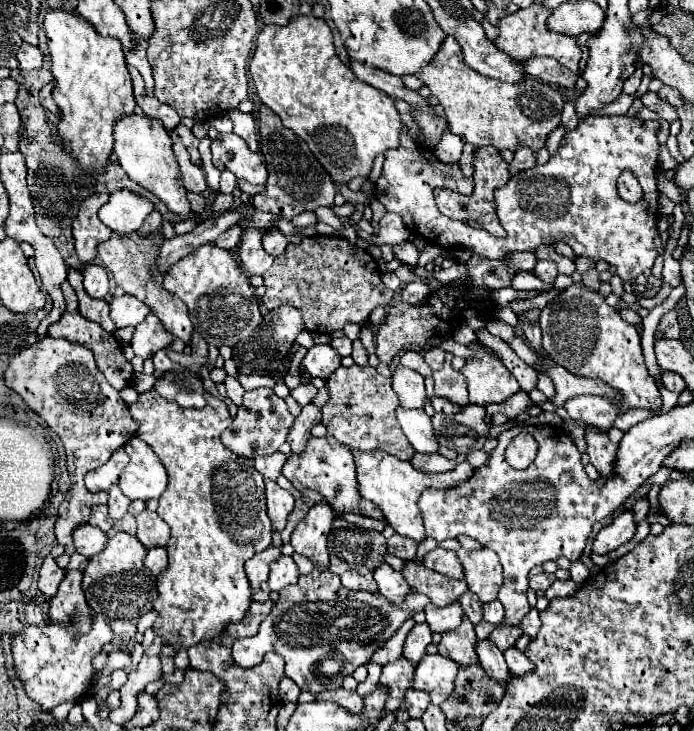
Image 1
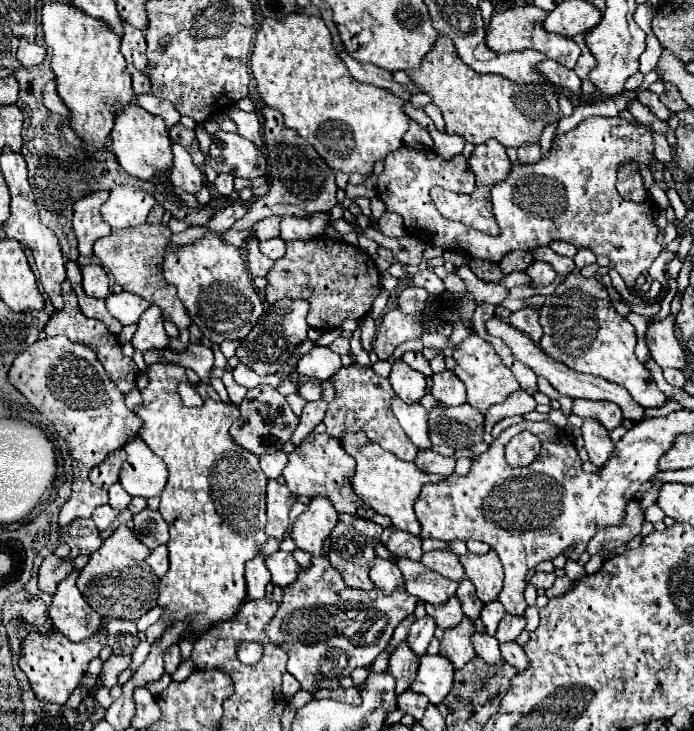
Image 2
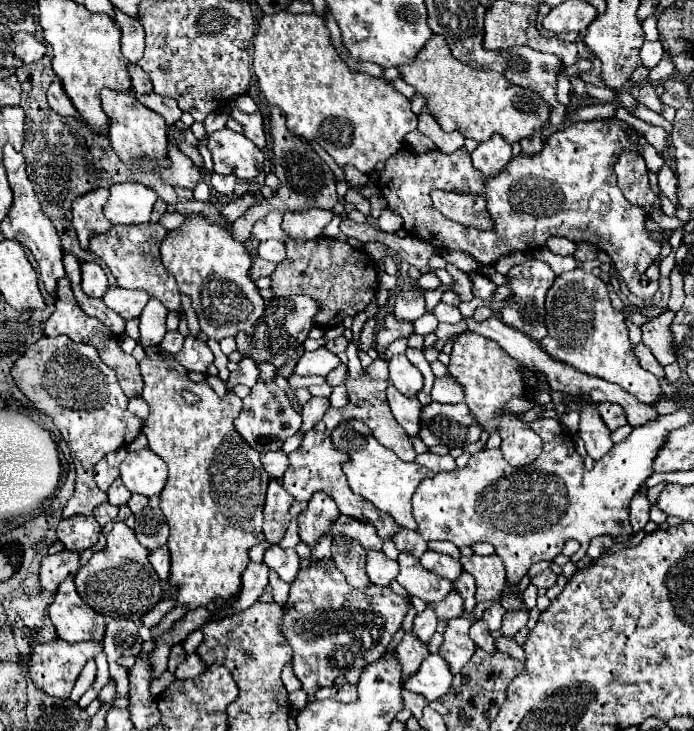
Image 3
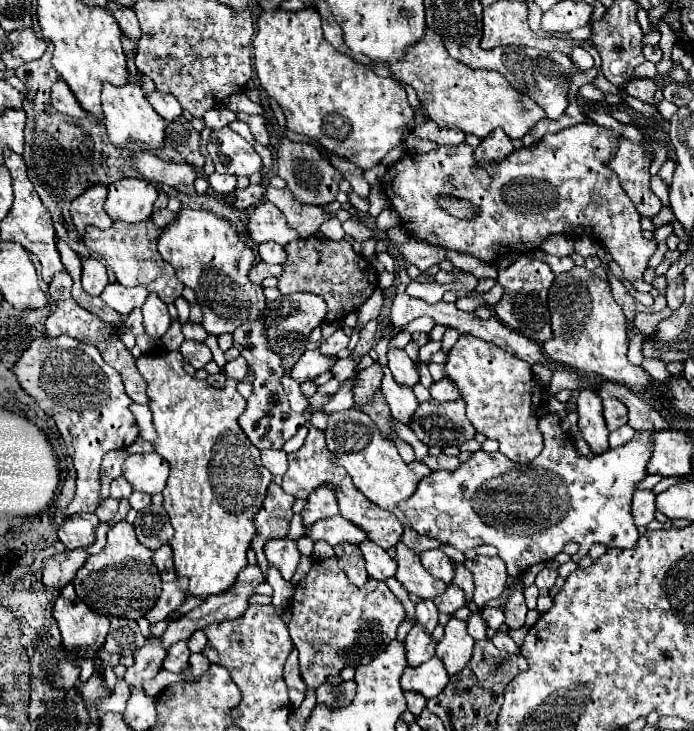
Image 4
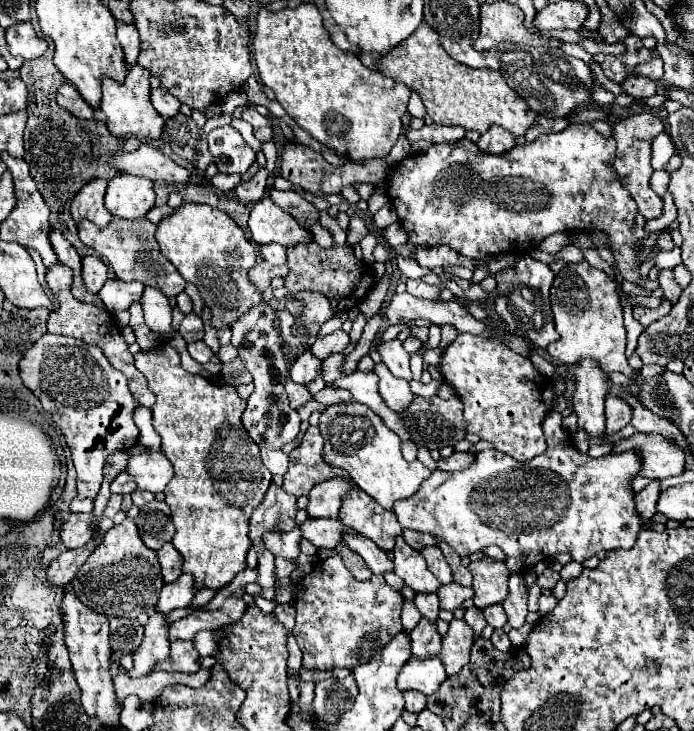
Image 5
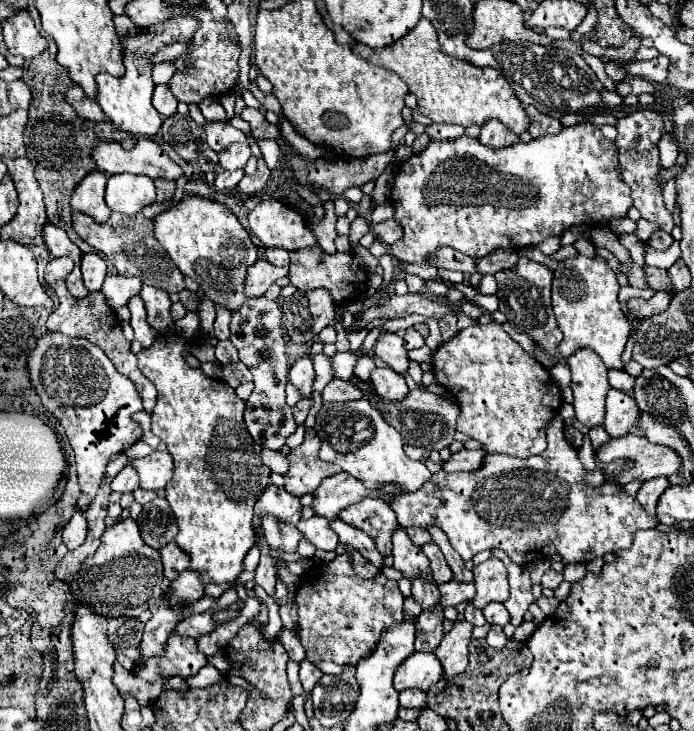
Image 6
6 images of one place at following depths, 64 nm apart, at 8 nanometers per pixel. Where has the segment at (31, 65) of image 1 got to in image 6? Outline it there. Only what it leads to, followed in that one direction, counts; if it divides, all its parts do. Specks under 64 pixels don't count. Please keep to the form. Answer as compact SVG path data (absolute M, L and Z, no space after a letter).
M16 12L12 18L2 22L4 28L4 42L10 54L20 54L26 60L42 54L48 46L46 38L34 26L30 12Z

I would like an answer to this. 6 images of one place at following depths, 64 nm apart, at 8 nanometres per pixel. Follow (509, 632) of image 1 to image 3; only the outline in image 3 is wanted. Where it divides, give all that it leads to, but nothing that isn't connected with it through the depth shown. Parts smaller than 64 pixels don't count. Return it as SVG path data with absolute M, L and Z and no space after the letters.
M522 606L520 610L510 610L504 614L504 620L502 620L502 628L500 628L500 634L506 636L506 638L514 638L514 634L518 630L522 630L528 622L528 610L526 606Z

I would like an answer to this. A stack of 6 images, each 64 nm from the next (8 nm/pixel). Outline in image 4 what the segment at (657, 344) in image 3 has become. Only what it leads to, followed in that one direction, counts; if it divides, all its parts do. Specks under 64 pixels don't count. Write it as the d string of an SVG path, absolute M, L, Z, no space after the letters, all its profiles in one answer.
M670 308L658 312L658 314L644 314L644 312L640 312L640 314L636 314L634 324L636 324L636 328L642 332L644 338L652 338L652 336L656 334L656 326L658 326L658 322L664 320L664 318L668 318L670 314L672 314Z

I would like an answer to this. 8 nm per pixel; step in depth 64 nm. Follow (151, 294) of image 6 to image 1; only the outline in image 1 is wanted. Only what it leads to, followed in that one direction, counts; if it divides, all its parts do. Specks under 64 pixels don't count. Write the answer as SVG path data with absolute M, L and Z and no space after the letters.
M150 312L148 318L136 326L130 346L136 356L146 360L146 358L152 358L160 350L160 346L166 346L170 342L172 342L172 338L160 326L160 320Z

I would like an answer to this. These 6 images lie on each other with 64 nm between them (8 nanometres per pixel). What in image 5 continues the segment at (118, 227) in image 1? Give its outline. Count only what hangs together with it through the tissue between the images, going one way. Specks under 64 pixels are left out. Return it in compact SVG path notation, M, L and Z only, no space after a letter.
M118 174L108 182L106 190L106 208L112 216L136 220L144 218L150 208L154 208L154 186L148 178Z

